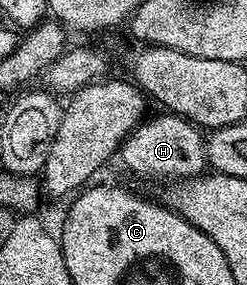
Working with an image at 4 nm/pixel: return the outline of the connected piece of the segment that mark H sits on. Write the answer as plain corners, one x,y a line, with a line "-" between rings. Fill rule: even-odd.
170,111
160,114
160,117
148,116
140,121
138,127
124,139
121,146
124,167
143,177
167,177
163,179
182,179
202,174
207,165
204,134
185,117

